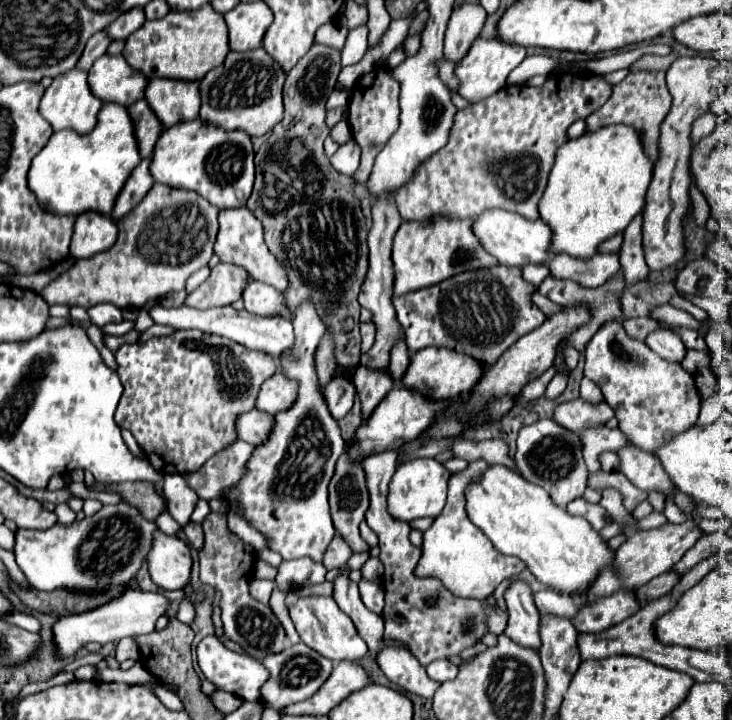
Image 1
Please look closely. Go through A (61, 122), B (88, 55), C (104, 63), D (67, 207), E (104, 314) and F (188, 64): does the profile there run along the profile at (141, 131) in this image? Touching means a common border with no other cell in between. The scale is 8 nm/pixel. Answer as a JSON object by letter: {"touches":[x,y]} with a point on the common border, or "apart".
{"A":"apart","B":"apart","C":{"touches":[135,102]},"D":{"touches":[133,132]},"E":"apart","F":"apart"}

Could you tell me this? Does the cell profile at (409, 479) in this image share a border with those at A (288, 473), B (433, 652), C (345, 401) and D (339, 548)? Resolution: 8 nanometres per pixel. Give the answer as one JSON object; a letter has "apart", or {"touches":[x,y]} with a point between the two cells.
{"A":"apart","B":{"touches":[387,499]},"C":"apart","D":"apart"}

